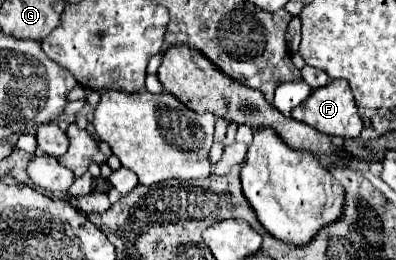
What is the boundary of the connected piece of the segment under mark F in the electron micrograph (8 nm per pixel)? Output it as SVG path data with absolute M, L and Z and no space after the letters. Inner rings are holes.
M333 80L323 88L317 88L309 94L307 100L303 100L299 106L293 108L291 116L299 122L305 122L307 126L313 126L317 132L327 136L339 136L339 138L357 138L363 130L363 122L357 114L355 98L345 80Z

